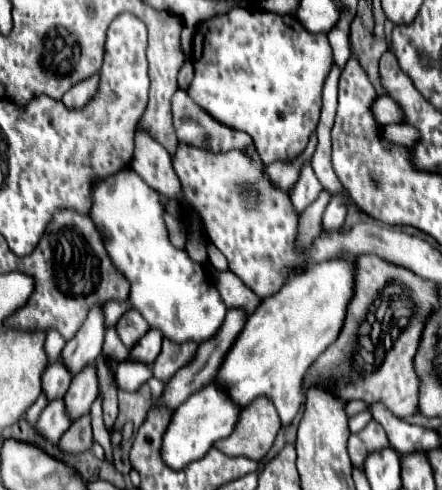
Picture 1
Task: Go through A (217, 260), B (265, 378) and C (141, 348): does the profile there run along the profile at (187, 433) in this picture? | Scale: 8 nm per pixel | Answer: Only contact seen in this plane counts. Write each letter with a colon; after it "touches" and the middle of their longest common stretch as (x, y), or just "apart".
A: apart
B: touches (227, 393)
C: apart

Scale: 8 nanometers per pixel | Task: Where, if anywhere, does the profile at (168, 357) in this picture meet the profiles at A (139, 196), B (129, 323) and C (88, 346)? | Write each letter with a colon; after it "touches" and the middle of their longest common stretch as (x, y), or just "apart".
A: touches (180, 343)
B: apart
C: apart

